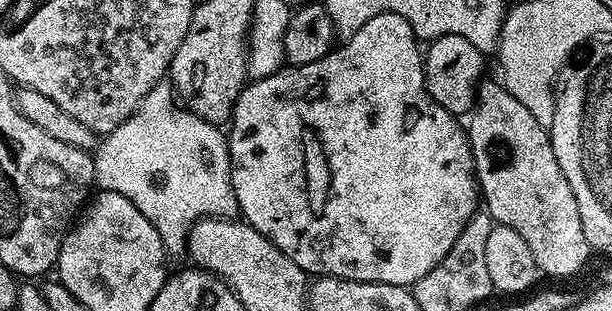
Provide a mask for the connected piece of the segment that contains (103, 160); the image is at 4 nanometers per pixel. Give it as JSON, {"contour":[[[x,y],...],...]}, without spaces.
{"contour":[[[165,80],[158,82],[155,88],[151,88],[151,92],[147,92],[147,96],[143,96],[139,108],[127,120],[123,120],[123,124],[119,124],[119,128],[115,128],[112,132],[104,135],[104,137],[100,139],[99,145],[93,154],[93,176],[96,185],[100,187],[101,190],[119,192],[123,196],[127,196],[131,200],[131,204],[135,204],[135,208],[139,208],[139,212],[143,212],[143,216],[147,216],[147,220],[151,220],[151,224],[155,224],[155,232],[159,232],[166,251],[168,251],[170,255],[184,255],[186,253],[189,240],[189,227],[199,221],[199,219],[238,217],[237,197],[233,191],[233,185],[231,184],[232,171],[233,169],[229,163],[229,144],[222,127],[213,126],[211,123],[203,121],[199,116],[195,116],[190,110],[182,108],[179,105],[177,95],[173,92],[172,85]]]}

